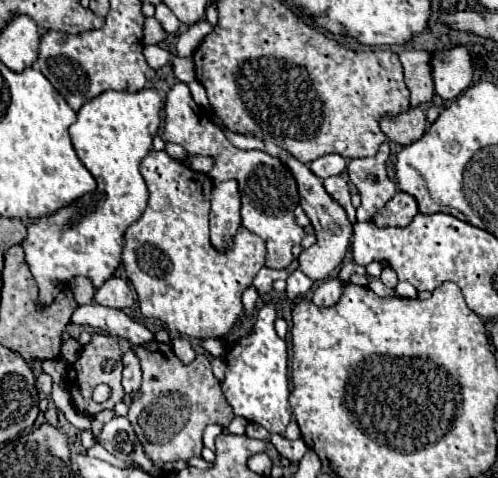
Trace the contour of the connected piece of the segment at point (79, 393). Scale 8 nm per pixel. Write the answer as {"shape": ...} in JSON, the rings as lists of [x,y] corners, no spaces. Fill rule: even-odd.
{"shape":[[[93,334],[93,340],[87,346],[83,346],[83,354],[79,354],[75,364],[69,366],[69,374],[67,374],[69,388],[71,388],[69,394],[71,394],[77,410],[81,414],[85,414],[85,416],[93,416],[93,414],[97,414],[97,412],[101,412],[105,408],[113,408],[117,402],[121,402],[123,396],[125,396],[123,388],[121,388],[121,370],[123,370],[121,350],[119,350],[115,338],[105,336],[105,334]],[[97,384],[107,384],[111,388],[111,396],[101,404],[91,400],[91,392],[93,392],[93,388]]]}

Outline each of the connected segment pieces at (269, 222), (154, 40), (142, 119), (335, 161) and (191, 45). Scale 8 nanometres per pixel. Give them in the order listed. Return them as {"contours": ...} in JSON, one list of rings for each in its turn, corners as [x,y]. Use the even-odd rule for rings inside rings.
{"contours":[[[[177,82],[169,94],[167,94],[167,106],[165,106],[165,126],[161,134],[163,142],[175,142],[181,144],[187,154],[201,154],[213,158],[213,168],[209,170],[209,178],[213,184],[219,184],[223,180],[237,180],[239,194],[241,194],[241,224],[249,232],[263,238],[267,246],[267,268],[287,268],[293,260],[291,248],[299,244],[305,238],[305,232],[301,226],[295,224],[293,210],[299,204],[299,192],[293,174],[289,168],[281,162],[281,158],[271,156],[263,150],[239,150],[235,148],[225,134],[215,126],[209,116],[197,106],[191,98],[191,92],[187,84]]],[[[147,18],[143,26],[143,44],[159,44],[165,38],[165,30],[155,18]]],[[[155,88],[133,94],[107,90],[85,102],[77,112],[77,122],[69,128],[71,142],[83,166],[97,180],[97,190],[47,218],[31,220],[23,250],[39,284],[39,306],[55,300],[57,282],[67,284],[73,276],[87,276],[93,286],[101,286],[113,276],[121,262],[123,234],[147,208],[147,186],[139,164],[149,154],[151,140],[159,130],[161,106]]],[[[327,154],[327,156],[321,156],[321,158],[317,158],[317,160],[313,160],[313,162],[309,164],[311,172],[313,172],[315,176],[323,178],[323,180],[329,178],[329,176],[337,176],[337,174],[341,174],[341,172],[345,170],[345,166],[347,166],[347,162],[345,162],[345,158],[339,156],[339,154]]],[[[199,20],[197,24],[185,28],[185,32],[179,36],[177,40],[177,56],[185,58],[185,56],[193,56],[195,48],[199,46],[199,42],[213,30],[213,26],[207,20]]]]}

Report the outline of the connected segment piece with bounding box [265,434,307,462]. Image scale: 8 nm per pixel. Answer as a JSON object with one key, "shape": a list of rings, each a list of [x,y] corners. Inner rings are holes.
{"shape":[[[265,434],[265,438],[267,438],[267,442],[271,442],[277,448],[277,452],[283,458],[287,458],[291,462],[299,462],[303,458],[303,454],[307,452],[307,446],[301,438],[299,440],[287,440],[281,434]]]}

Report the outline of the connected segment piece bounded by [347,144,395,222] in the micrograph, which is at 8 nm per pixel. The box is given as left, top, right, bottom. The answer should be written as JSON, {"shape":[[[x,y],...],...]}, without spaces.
{"shape":[[[381,144],[379,152],[371,158],[349,160],[349,180],[361,194],[361,206],[357,208],[357,222],[369,222],[373,214],[383,208],[395,196],[395,184],[387,176],[389,144]]]}

